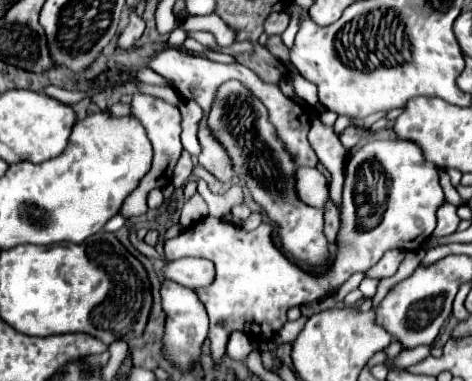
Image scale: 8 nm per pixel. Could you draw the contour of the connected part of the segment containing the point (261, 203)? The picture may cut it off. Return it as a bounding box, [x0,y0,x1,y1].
[208,81,328,267]

